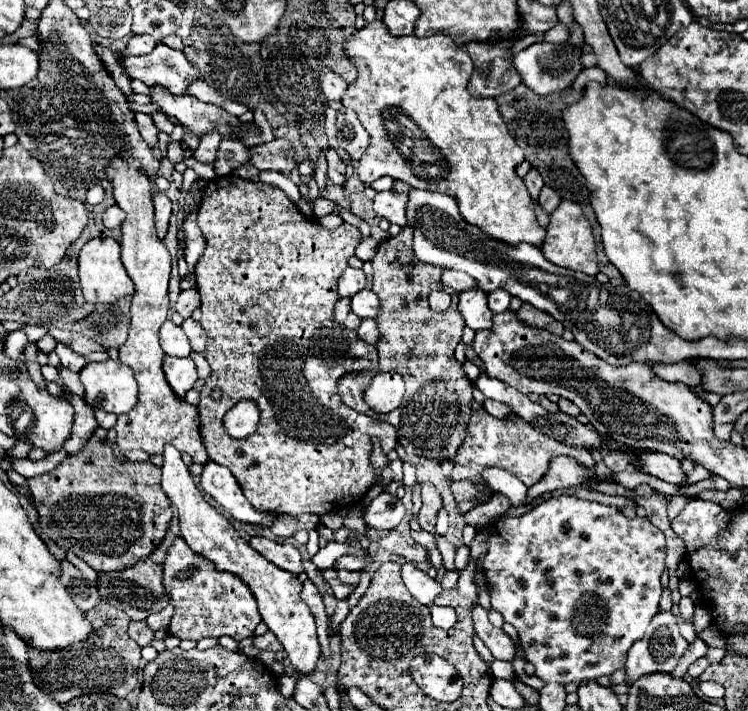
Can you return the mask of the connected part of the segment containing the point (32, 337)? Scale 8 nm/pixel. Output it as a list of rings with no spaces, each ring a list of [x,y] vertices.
[[[23,325],[23,327],[21,327],[21,331],[29,337],[29,341],[31,341],[31,343],[37,343],[37,341],[47,333],[47,329],[45,329],[45,327],[35,327],[35,325]]]

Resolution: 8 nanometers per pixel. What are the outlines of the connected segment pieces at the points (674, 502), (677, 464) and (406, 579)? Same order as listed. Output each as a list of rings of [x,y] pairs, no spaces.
[[[667,495],[667,509],[669,509],[669,517],[673,519],[673,517],[681,511],[681,507],[685,507],[685,501],[691,501],[691,499],[695,499],[695,497],[669,497],[669,495]]]
[[[653,451],[653,453],[643,453],[641,455],[641,465],[645,469],[645,473],[655,475],[667,483],[675,483],[675,485],[685,485],[687,483],[687,475],[681,467],[681,461],[677,457],[671,457],[667,453],[661,451]]]
[[[407,561],[401,565],[401,577],[403,577],[403,583],[405,587],[409,589],[409,593],[419,601],[419,603],[425,603],[425,605],[431,605],[433,599],[443,591],[443,587],[431,579],[425,571],[421,571],[415,563]]]

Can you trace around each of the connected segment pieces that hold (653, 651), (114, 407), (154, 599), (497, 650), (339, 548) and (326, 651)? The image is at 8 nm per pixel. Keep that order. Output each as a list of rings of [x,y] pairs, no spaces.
[[[659,611],[651,619],[647,633],[639,641],[635,641],[627,653],[627,663],[625,663],[627,677],[625,677],[625,681],[633,683],[635,679],[639,679],[641,675],[647,675],[647,673],[661,673],[661,671],[671,673],[677,667],[681,655],[687,651],[687,647],[689,647],[689,643],[679,633],[677,617],[671,611]]]
[[[121,361],[87,363],[79,377],[85,387],[85,401],[93,409],[121,415],[129,413],[137,403],[137,381]]]
[[[139,561],[129,569],[123,571],[111,571],[111,573],[99,573],[97,577],[97,589],[103,601],[107,601],[113,607],[119,607],[125,611],[133,621],[147,619],[151,613],[161,611],[167,607],[167,595],[161,583],[161,565],[155,561]]]
[[[479,603],[473,607],[473,625],[475,625],[475,633],[491,649],[495,659],[513,661],[513,657],[515,657],[513,639],[501,627],[493,627],[489,623],[487,611]]]
[[[330,541],[326,547],[320,549],[317,554],[313,556],[313,562],[320,570],[328,569],[333,567],[339,557],[348,554],[364,556],[367,554],[367,551],[361,548],[354,548],[348,543]]]
[[[307,579],[303,583],[303,591],[301,591],[301,599],[309,605],[315,621],[317,621],[317,637],[321,646],[321,653],[327,657],[331,657],[329,633],[327,633],[327,615],[325,615],[325,607],[321,601],[321,595],[317,591],[317,587]]]

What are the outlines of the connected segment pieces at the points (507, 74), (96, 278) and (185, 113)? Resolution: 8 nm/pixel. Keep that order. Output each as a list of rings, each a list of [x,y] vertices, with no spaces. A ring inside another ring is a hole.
[[[511,41],[497,45],[467,45],[467,51],[475,65],[469,81],[469,91],[475,97],[499,97],[503,93],[513,91],[521,83],[519,75],[513,71],[509,49]]]
[[[111,237],[91,239],[83,245],[79,253],[79,281],[83,297],[89,303],[115,303],[119,297],[129,297],[135,293],[133,281],[121,263],[121,245]]]
[[[153,85],[149,87],[149,91],[151,91],[149,93],[151,103],[159,105],[163,113],[177,117],[181,125],[185,125],[189,131],[193,131],[199,137],[211,131],[219,131],[219,135],[223,137],[241,139],[245,131],[257,129],[255,123],[241,123],[235,115],[229,115],[225,109],[201,103],[191,95],[173,95],[161,85]]]

